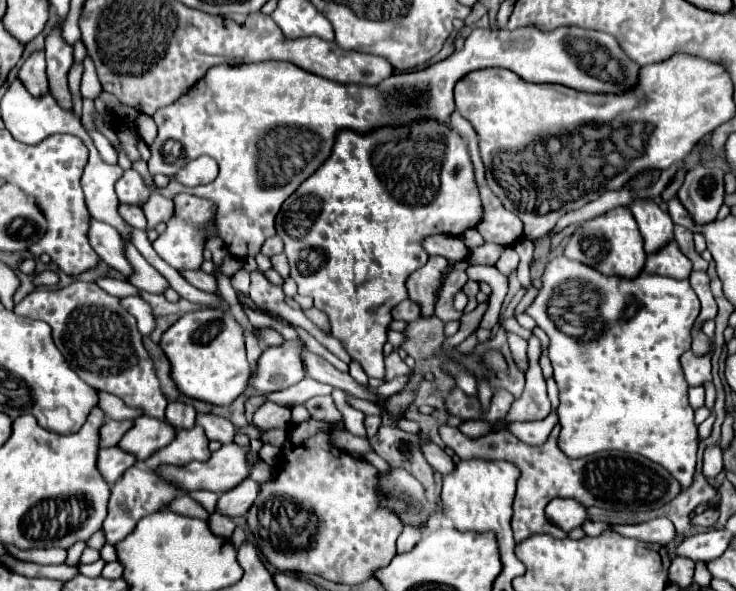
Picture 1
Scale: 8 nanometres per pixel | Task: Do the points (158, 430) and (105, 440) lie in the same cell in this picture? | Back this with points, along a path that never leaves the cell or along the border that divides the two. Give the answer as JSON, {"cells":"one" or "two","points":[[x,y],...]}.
{"cells":"two","points":[[119,446],[120,439],[122,439],[124,433],[128,432],[128,429],[132,428],[133,421]]}

